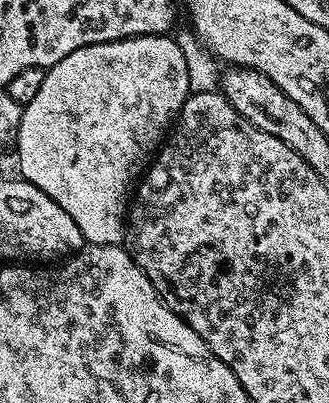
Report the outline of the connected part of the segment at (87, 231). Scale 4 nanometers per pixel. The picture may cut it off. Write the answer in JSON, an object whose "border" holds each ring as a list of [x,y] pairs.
{"border":[[[170,34],[135,35],[131,39],[118,39],[112,43],[98,43],[77,49],[73,53],[69,53],[69,57],[46,68],[47,76],[45,81],[41,81],[41,89],[37,93],[37,97],[33,97],[33,101],[29,101],[24,106],[17,144],[18,174],[37,189],[41,189],[41,193],[45,193],[53,201],[57,201],[57,205],[61,205],[61,209],[65,209],[65,213],[69,213],[69,217],[73,217],[73,221],[77,221],[77,229],[81,229],[84,240],[88,244],[113,247],[124,242],[129,196],[164,142],[169,128],[174,124],[180,109],[185,105],[188,95],[192,94],[189,89],[189,69],[185,69],[185,53],[181,53],[178,42],[171,38]]]}

